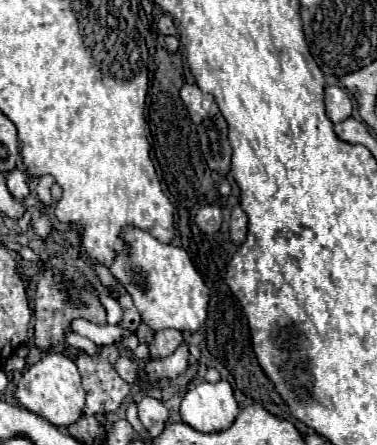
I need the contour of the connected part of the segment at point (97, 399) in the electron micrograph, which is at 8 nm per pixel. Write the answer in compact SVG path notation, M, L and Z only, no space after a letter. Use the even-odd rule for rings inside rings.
M105 345L101 347L99 357L81 355L75 359L83 379L83 389L87 393L83 409L85 415L115 411L129 395L129 383L125 383L113 369L117 357L119 349L115 345Z

